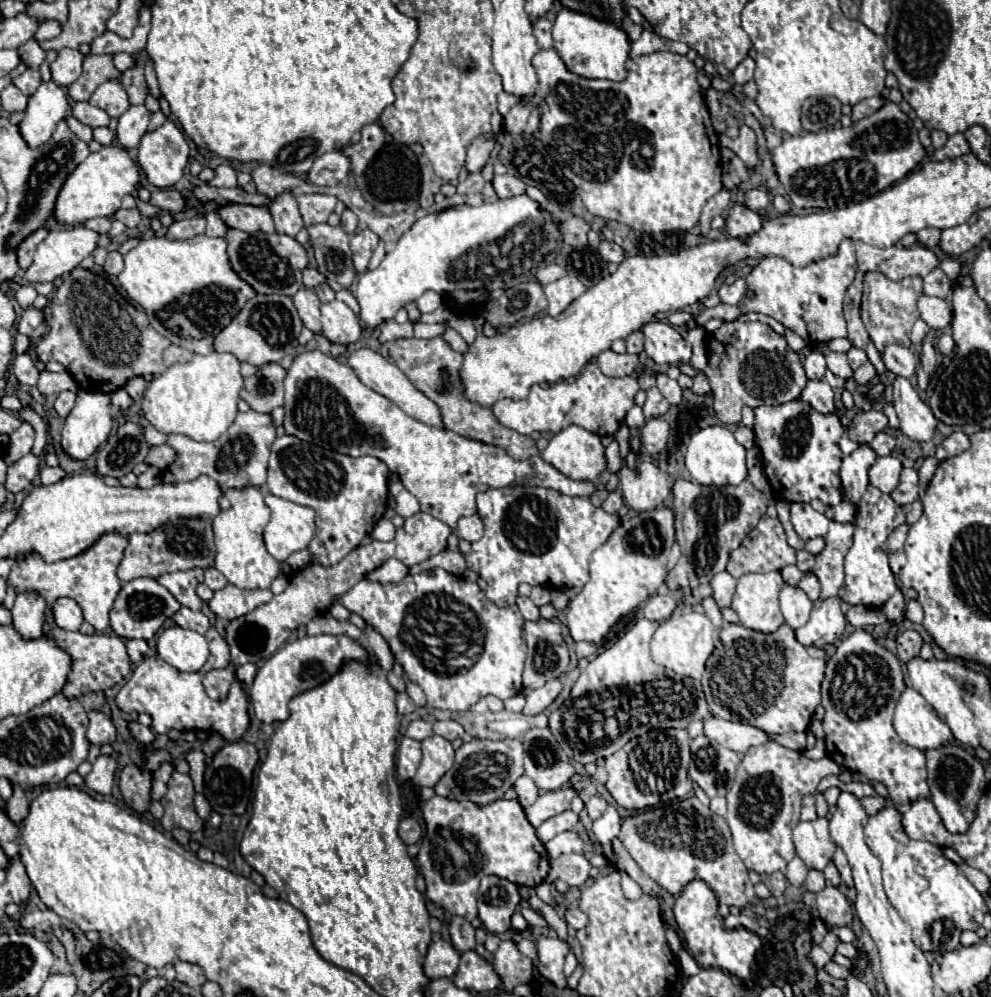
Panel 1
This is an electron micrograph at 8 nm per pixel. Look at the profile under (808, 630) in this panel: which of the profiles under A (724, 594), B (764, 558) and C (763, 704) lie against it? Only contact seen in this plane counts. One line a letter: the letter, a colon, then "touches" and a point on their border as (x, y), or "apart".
A: apart
B: apart
C: touches (804, 644)

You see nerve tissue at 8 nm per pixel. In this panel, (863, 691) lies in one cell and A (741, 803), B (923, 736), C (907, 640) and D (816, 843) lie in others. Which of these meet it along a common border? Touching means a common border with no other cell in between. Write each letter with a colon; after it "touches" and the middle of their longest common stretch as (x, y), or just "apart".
A: touches (835, 761)
B: touches (895, 729)
C: touches (898, 657)
D: apart

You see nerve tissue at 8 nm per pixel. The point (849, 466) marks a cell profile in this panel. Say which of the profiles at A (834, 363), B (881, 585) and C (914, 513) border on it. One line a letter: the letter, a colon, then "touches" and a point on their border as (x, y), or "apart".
A: apart
B: touches (862, 494)
C: apart

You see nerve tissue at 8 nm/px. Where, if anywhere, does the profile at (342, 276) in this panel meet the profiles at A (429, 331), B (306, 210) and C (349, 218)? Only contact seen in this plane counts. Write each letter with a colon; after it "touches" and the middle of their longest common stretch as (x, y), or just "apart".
A: apart
B: touches (317, 223)
C: touches (344, 230)

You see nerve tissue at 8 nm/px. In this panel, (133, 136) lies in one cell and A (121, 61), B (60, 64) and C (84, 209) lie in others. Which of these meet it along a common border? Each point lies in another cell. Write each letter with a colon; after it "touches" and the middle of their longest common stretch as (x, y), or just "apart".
A: apart
B: apart
C: touches (120, 146)

